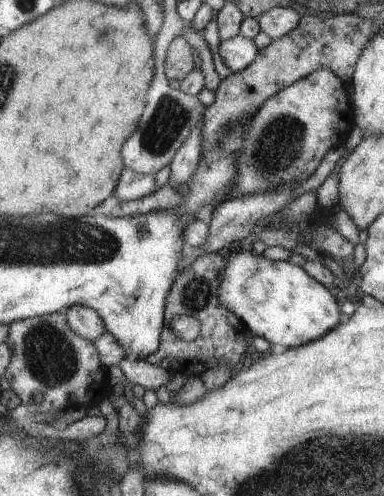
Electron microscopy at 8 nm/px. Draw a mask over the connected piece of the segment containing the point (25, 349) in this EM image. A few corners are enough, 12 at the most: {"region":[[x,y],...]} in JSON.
{"region":[[64,312],[9,325],[5,378],[40,411],[89,410],[112,390]]}

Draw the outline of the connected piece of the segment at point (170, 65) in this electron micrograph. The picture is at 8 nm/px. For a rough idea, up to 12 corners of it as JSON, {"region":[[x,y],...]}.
{"region":[[174,38],[164,68],[168,81],[186,79],[194,67],[188,39]]}

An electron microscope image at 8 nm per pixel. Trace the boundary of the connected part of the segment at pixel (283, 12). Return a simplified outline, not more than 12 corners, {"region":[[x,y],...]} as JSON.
{"region":[[273,7],[256,19],[269,38],[286,37],[301,16],[291,7]]}

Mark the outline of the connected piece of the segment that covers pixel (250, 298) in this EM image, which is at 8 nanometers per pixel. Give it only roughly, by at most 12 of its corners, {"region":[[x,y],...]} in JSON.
{"region":[[247,250],[220,303],[292,349],[340,325],[337,299],[300,266]]}

